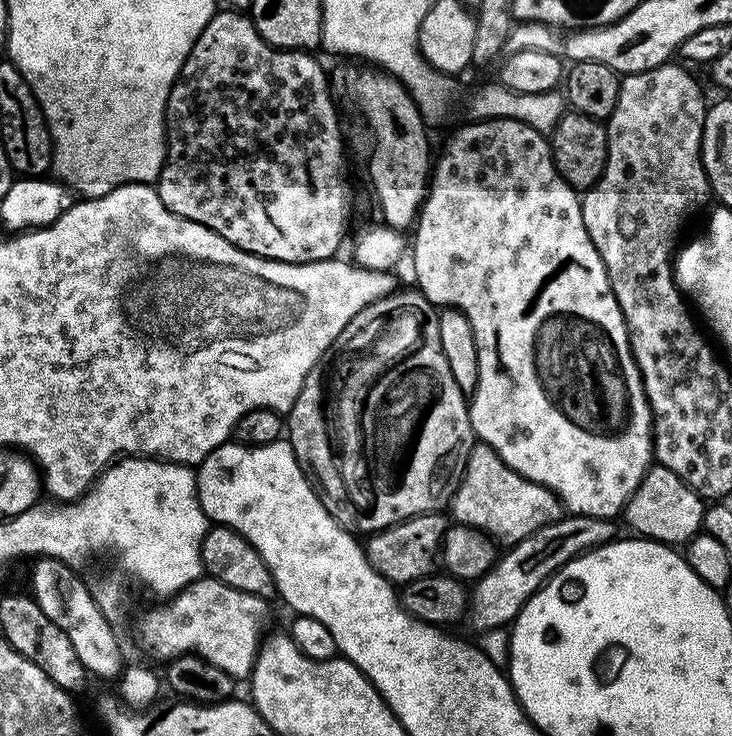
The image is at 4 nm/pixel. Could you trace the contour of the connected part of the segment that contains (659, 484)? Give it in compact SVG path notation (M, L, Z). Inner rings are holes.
M653 463L648 473L642 478L638 490L624 504L622 520L633 528L637 537L655 540L657 544L684 546L696 537L704 526L705 497L700 496L674 470Z

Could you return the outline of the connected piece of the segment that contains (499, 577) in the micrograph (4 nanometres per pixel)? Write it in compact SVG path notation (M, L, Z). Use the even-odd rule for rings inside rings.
M565 515L553 524L534 530L526 538L511 545L508 552L499 557L484 576L475 581L470 592L470 607L466 613L467 619L472 619L476 630L485 628L504 628L511 625L516 615L523 610L526 603L542 585L551 578L564 564L570 563L583 552L591 552L603 544L611 544L617 539L615 523L593 516Z

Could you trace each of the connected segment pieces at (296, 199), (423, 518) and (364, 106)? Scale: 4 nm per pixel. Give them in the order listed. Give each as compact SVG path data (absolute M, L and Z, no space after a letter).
M240 10L227 11L217 11L210 18L202 34L198 34L179 76L172 84L168 105L164 108L166 151L160 176L154 181L156 193L174 214L214 230L214 234L226 238L226 242L238 246L243 252L291 264L333 259L339 253L336 251L344 240L344 227L348 224L348 188L344 185L344 140L340 137L340 124L336 121L336 108L332 105L334 92L330 87L330 76L324 73L323 66L312 57L315 55L311 51L272 48L266 38L258 34L251 15Z
M443 511L424 512L421 516L412 516L381 532L371 533L366 540L366 551L370 566L383 580L394 586L403 586L423 576L433 575L438 564L438 549L444 543L444 533L450 527L450 520Z
M368 66L360 67L364 68L348 68L345 72L340 72L337 76L334 76L334 88L337 93L344 92L345 98L352 103L352 108L356 111L357 118L364 123L360 128L360 133L356 136L356 148L360 151L361 158L364 159L364 172L368 175L368 184L372 187L372 196L376 199L376 204L380 207L381 214L384 215L384 217L382 217L383 223L387 225L387 227L397 230L408 230L415 225L418 219L420 207L424 204L424 198L427 195L430 173L434 167L434 152L428 149L428 132L430 132L430 128L429 125L425 124L422 114L418 110L418 106L412 100L412 95L405 90L403 84L401 84L396 77L388 75L388 73L383 70L373 70Z

